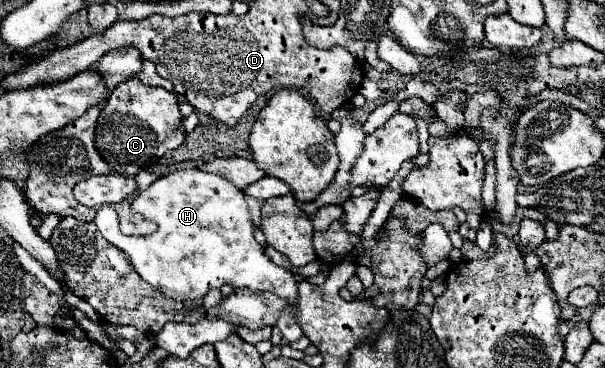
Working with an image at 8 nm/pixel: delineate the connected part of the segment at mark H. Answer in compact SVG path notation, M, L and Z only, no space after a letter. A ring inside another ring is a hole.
M199 169L175 171L165 177L159 177L151 183L145 191L141 191L133 201L131 209L139 211L143 217L155 221L159 229L153 235L137 237L137 235L123 235L119 231L119 217L111 205L105 205L95 215L95 225L99 233L117 249L129 255L135 271L147 281L153 289L161 289L169 299L176 301L203 298L209 290L220 289L223 285L232 284L235 288L247 287L251 291L271 291L279 297L297 297L297 283L291 271L275 265L263 251L263 247L253 239L255 225L249 215L249 207L241 189L237 189L231 181L215 175L205 173Z

